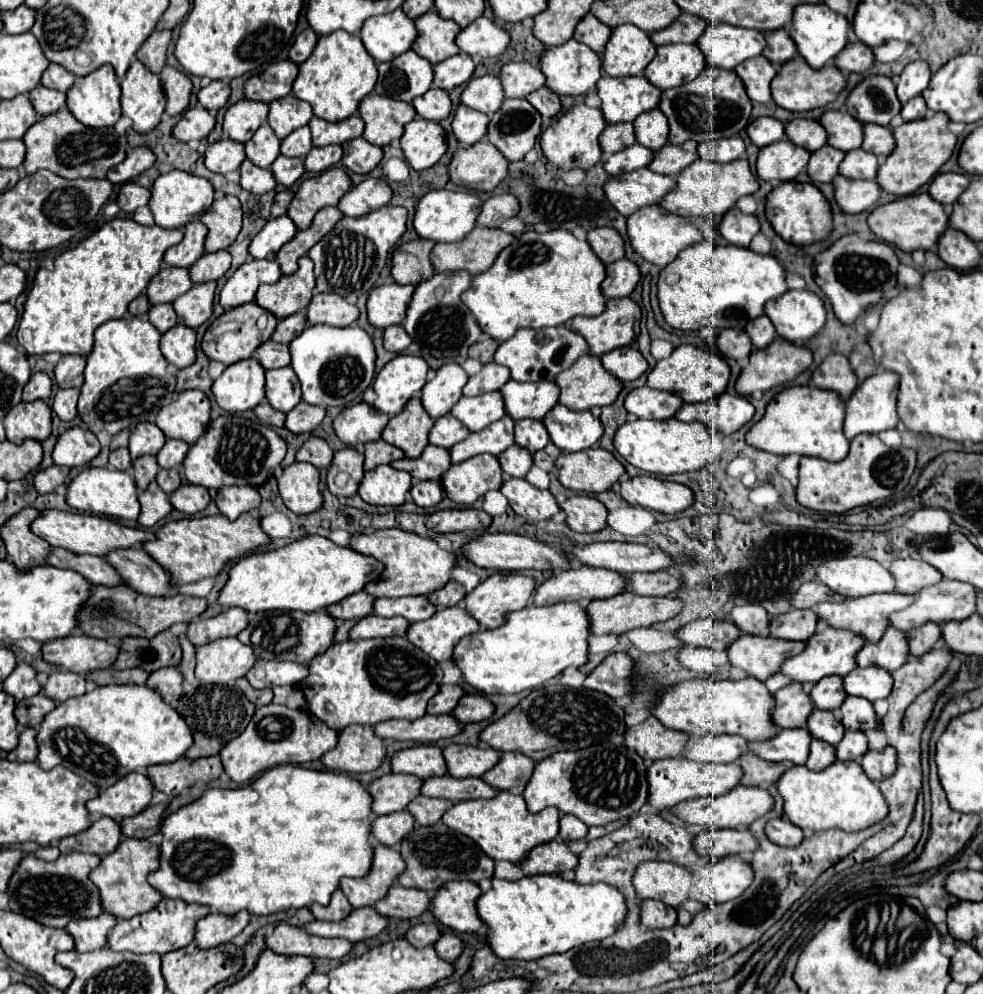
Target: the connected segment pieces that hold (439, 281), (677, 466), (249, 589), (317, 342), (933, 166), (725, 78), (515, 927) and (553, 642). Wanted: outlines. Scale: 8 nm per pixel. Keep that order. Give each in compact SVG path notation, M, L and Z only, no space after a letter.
M447 271L435 273L431 279L417 285L411 305L407 307L405 329L415 343L425 347L433 357L439 359L455 359L459 357L461 349L471 347L483 335L475 317L461 301L461 295L469 289L473 275L469 271Z
M675 417L665 421L637 419L637 421L627 421L625 425L619 427L619 431L615 433L615 449L631 465L655 475L687 473L687 471L697 471L721 457L723 433L717 433L717 429L711 429L701 421L681 423Z
M309 535L273 551L259 551L241 557L231 565L229 579L219 591L217 603L221 607L247 609L247 613L271 609L311 613L361 591L367 581L379 577L381 567L383 565L373 557L355 553L349 547L339 547L325 537Z
M309 325L295 341L291 349L291 367L301 381L303 401L319 407L347 407L351 405L369 385L375 373L375 345L371 337L359 327L329 327Z
M935 113L929 119L917 119L893 129L897 147L879 165L879 171L877 171L877 181L887 193L893 193L897 197L911 195L939 173L939 169L949 161L957 145L957 135L949 131L949 121L951 119L945 113Z
M705 67L705 71L691 83L663 91L659 109L669 119L669 127L671 127L669 143L681 145L687 139L703 143L703 141L739 135L739 131L745 129L749 123L751 99L747 97L743 89L743 81L739 81L739 75L735 71Z
M531 875L521 877L519 881L501 881L491 879L493 887L483 893L477 901L477 913L487 927L487 945L501 959L525 959L533 961L553 953L565 953L577 945L589 941L601 941L615 933L619 923L625 919L625 897L607 883L581 885L575 881L565 881L557 875Z
M555 603L507 613L505 623L495 629L465 635L453 649L453 663L461 669L465 683L483 695L509 695L535 689L567 667L587 663L589 621L583 605Z

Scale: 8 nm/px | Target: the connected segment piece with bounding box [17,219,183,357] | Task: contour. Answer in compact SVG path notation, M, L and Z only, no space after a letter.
M113 219L105 223L95 235L81 241L75 249L61 253L55 259L55 269L39 269L33 289L25 301L25 311L17 329L17 341L29 355L45 355L45 353L61 353L61 355L83 355L87 357L93 349L93 333L95 329L109 321L121 319L127 315L129 303L139 297L149 281L159 273L165 251L181 243L183 229L163 229L163 227L145 227L133 219Z

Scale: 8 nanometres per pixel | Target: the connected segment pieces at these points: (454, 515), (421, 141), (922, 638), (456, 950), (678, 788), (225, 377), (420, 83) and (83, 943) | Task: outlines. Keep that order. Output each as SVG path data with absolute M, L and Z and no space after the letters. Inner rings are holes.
M443 509L435 511L427 519L427 529L435 533L453 531L479 531L491 525L491 515L479 509Z
M415 117L409 125L405 125L401 149L413 169L429 169L447 151L445 129L437 121Z
M927 621L919 627L913 627L905 635L907 635L907 643L909 643L909 653L911 655L923 655L923 653L931 651L935 641L941 637L941 625Z
M443 933L437 941L435 941L435 951L437 951L437 955L441 957L441 959L445 959L445 961L455 961L459 955L461 955L461 951L463 951L463 943L461 943L461 939L455 935L455 933Z
M673 757L673 759L659 759L653 761L651 767L647 769L647 783L649 783L649 803L659 809L659 813L665 813L673 805L685 801L685 799L697 799L697 797L717 797L725 795L733 787L739 785L739 777L743 771L739 769L739 763L699 763L699 761L689 761L683 757Z
M253 357L237 361L215 379L211 391L223 411L255 409L265 399L265 369Z
M407 51L393 61L379 63L379 79L375 85L377 95L411 103L423 95L433 83L433 65L419 57L415 51Z
M101 913L91 919L69 921L65 931L73 937L75 951L87 953L87 951L95 951L95 949L105 947L107 931L111 929L111 925L115 925L115 917L111 917L109 913Z

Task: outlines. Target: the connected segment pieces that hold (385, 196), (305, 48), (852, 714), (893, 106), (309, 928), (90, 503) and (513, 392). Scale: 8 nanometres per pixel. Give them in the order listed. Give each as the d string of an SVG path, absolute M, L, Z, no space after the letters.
M369 177L363 183L351 187L337 207L345 217L361 217L367 215L367 211L375 211L379 207L389 205L391 197L393 189L385 179Z
M305 29L303 33L299 33L297 39L295 39L295 43L293 43L293 47L289 49L289 59L291 59L293 63L301 65L301 63L311 55L311 51L315 49L317 39L319 39L319 37L317 37L317 33L315 33L313 29Z
M845 697L843 705L839 707L841 723L845 729L875 729L879 725L879 719L871 707L871 701L863 697Z
M869 75L849 95L847 111L861 123L889 125L889 121L901 111L901 103L895 95L895 85L889 77Z
M361 907L353 909L349 917L343 921L309 921L301 929L305 929L311 935L319 937L343 937L351 943L375 937L387 927L387 919L379 915L373 907Z
M89 467L81 471L69 485L67 505L79 511L97 513L97 515L111 515L117 519L137 519L141 513L141 505L137 499L137 485L131 473L117 471L117 469L97 469Z
M507 381L501 389L505 399L505 409L513 419L543 419L559 399L559 387L553 381L521 383Z

